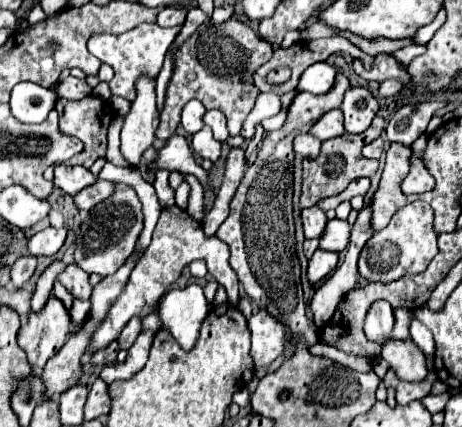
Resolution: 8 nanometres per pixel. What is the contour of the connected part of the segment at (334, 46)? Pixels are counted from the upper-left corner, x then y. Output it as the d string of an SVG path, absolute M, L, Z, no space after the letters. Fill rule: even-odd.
M340 36L318 38L318 40L302 40L302 42L296 42L290 48L276 48L274 54L272 54L272 58L264 66L260 66L258 74L254 74L254 82L256 82L256 86L258 86L260 92L274 90L277 94L283 95L290 92L290 90L296 90L302 72L310 64L322 62L330 54L350 54L352 58L362 60L364 66L370 66L370 62L372 62L372 56L364 54L360 48L356 48L346 38L340 38ZM280 66L286 66L286 68L292 70L290 80L286 80L284 84L270 84L266 80L268 72L274 70L274 68L280 68Z

